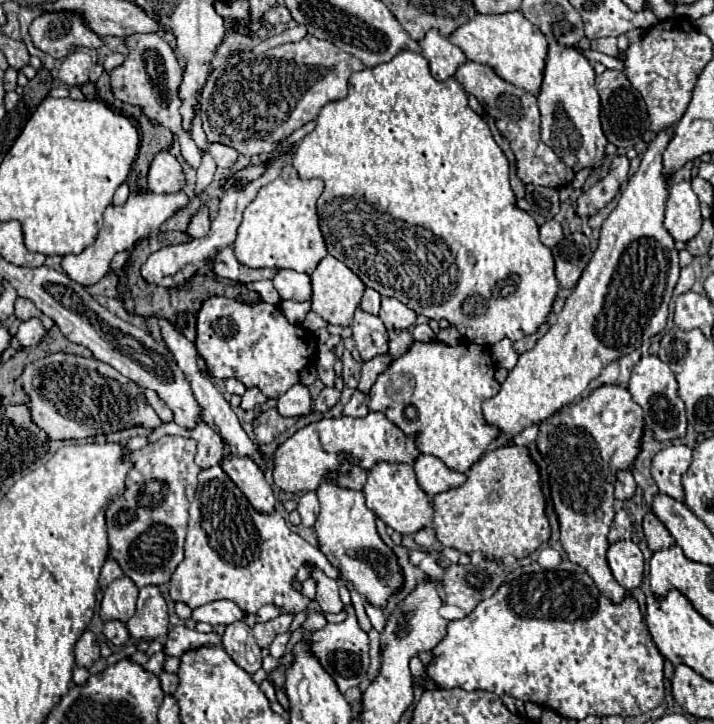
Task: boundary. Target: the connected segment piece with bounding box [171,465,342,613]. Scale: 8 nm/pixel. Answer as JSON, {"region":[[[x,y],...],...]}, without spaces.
{"region":[[[213,465],[199,473],[197,495],[189,507],[185,559],[177,565],[171,577],[171,599],[181,601],[191,609],[217,599],[231,599],[245,613],[257,613],[259,607],[269,603],[279,605],[283,613],[299,613],[309,605],[309,599],[293,589],[293,579],[305,561],[315,563],[325,575],[342,582],[339,571],[319,549],[293,533],[277,511],[273,515],[253,511],[221,465]]]}

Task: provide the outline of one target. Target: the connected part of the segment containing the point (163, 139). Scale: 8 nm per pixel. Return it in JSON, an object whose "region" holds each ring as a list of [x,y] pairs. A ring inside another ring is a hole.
{"region":[[[121,105],[121,113],[135,119],[141,131],[141,143],[139,143],[139,153],[135,159],[135,171],[137,171],[137,183],[139,183],[139,191],[147,191],[147,171],[149,165],[153,161],[153,157],[161,151],[167,151],[173,143],[173,135],[163,129],[163,127],[155,127],[153,123],[149,123],[149,119],[143,115],[143,111],[139,107]]]}

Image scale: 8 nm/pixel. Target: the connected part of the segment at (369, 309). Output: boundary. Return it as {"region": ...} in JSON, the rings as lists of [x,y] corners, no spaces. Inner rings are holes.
{"region":[[[365,289],[365,295],[361,299],[361,309],[365,313],[371,313],[371,315],[377,315],[379,313],[379,303],[381,303],[381,295],[373,289]]]}

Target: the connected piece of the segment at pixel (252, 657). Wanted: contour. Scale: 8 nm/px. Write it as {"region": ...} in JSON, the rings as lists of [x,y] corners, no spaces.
{"region":[[[235,621],[227,625],[223,633],[223,649],[247,673],[255,673],[261,667],[261,649],[255,643],[253,631],[251,627],[247,627],[245,621]]]}

